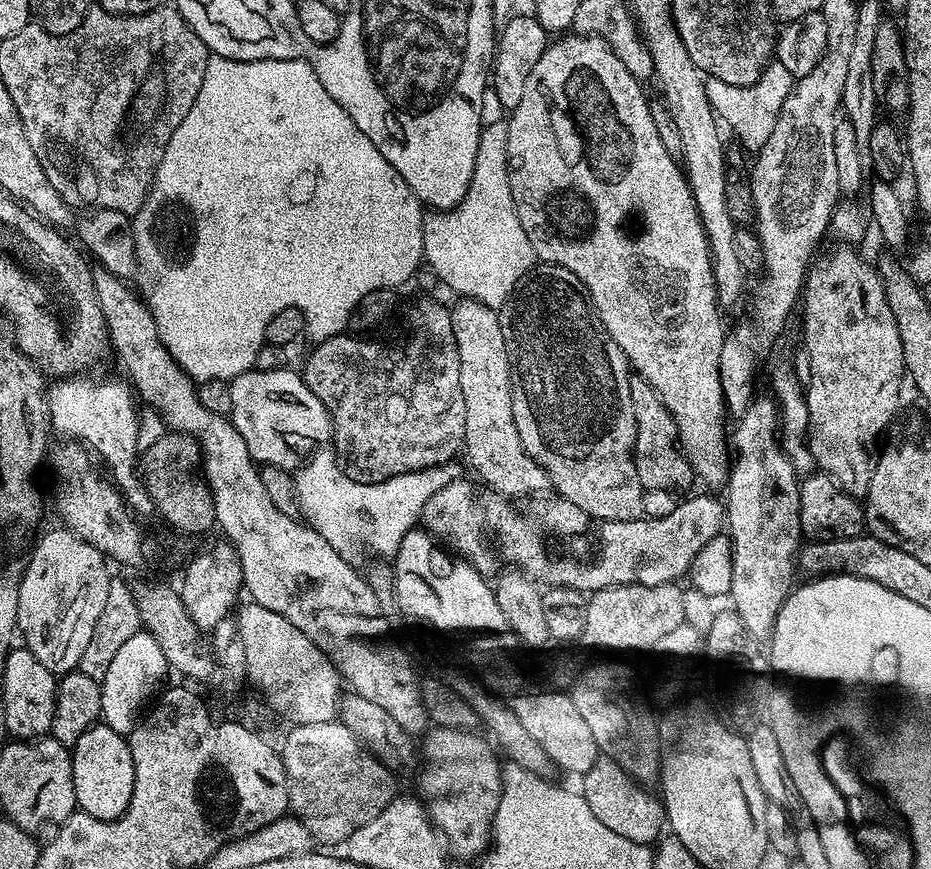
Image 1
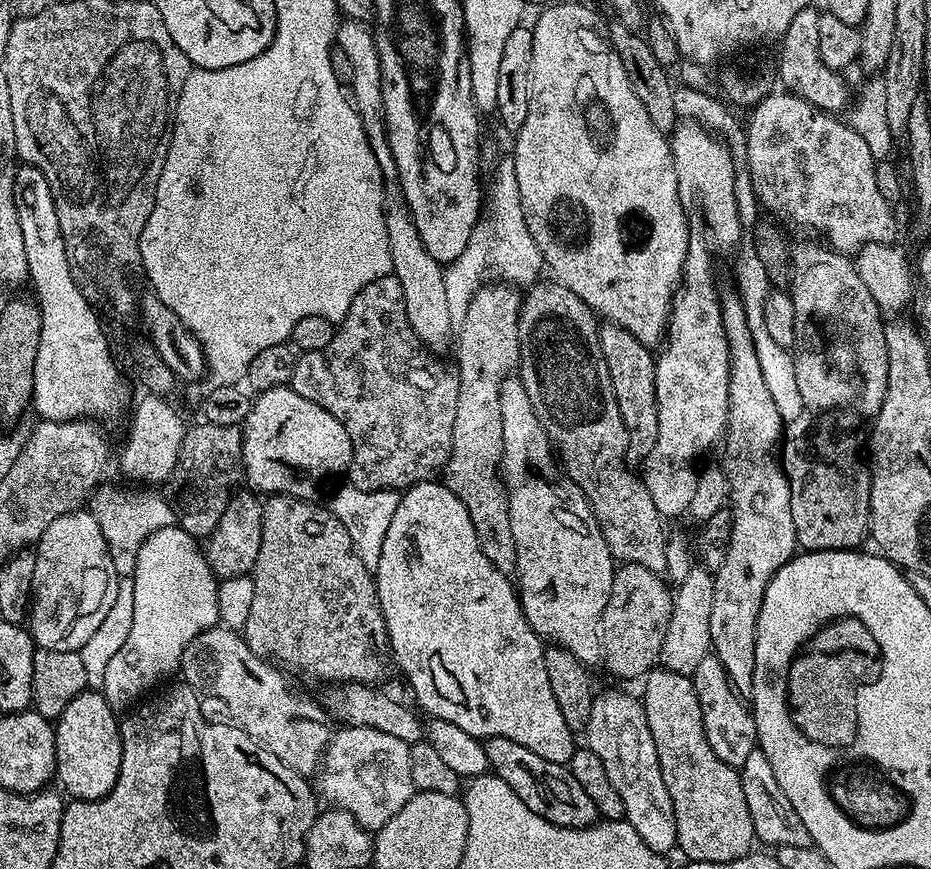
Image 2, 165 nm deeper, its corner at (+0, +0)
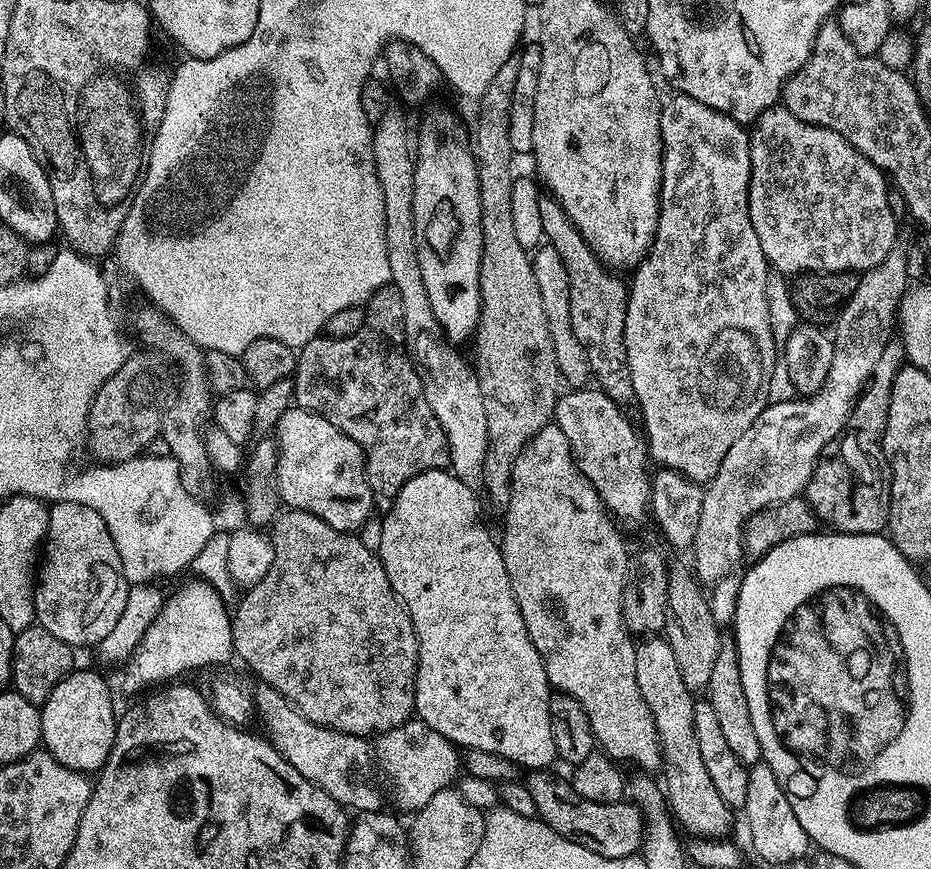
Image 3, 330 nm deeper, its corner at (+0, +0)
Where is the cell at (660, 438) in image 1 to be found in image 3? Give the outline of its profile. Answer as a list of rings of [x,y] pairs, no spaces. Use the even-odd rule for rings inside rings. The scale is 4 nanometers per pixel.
[[[551,194],[541,195],[538,211],[542,217],[544,240],[552,243],[554,251],[560,255],[564,263],[564,272],[568,275],[568,324],[572,327],[572,336],[584,347],[584,356],[588,359],[588,368],[596,375],[595,382],[601,392],[608,395],[614,403],[624,410],[636,404],[634,382],[630,378],[630,362],[626,358],[626,342],[624,341],[624,311],[628,305],[628,288],[619,280],[617,273],[592,253],[592,248],[582,238],[582,234],[570,222],[570,218],[562,210],[562,206]]]

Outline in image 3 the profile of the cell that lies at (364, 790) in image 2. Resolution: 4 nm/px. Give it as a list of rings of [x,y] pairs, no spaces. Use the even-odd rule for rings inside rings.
[[[419,718],[408,720],[389,732],[381,732],[374,740],[374,756],[384,767],[392,788],[396,791],[396,804],[405,808],[408,814],[415,813],[434,794],[443,788],[451,788],[457,783],[462,772],[462,756],[457,745],[452,744],[438,730],[426,726],[426,722]]]

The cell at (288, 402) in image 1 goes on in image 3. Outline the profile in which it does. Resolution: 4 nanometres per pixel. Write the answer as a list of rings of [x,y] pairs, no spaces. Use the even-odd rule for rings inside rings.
[[[291,407],[282,414],[274,429],[276,445],[280,447],[274,469],[276,491],[289,509],[309,512],[334,530],[359,533],[373,519],[372,487],[364,475],[364,451],[334,422],[305,408]]]

